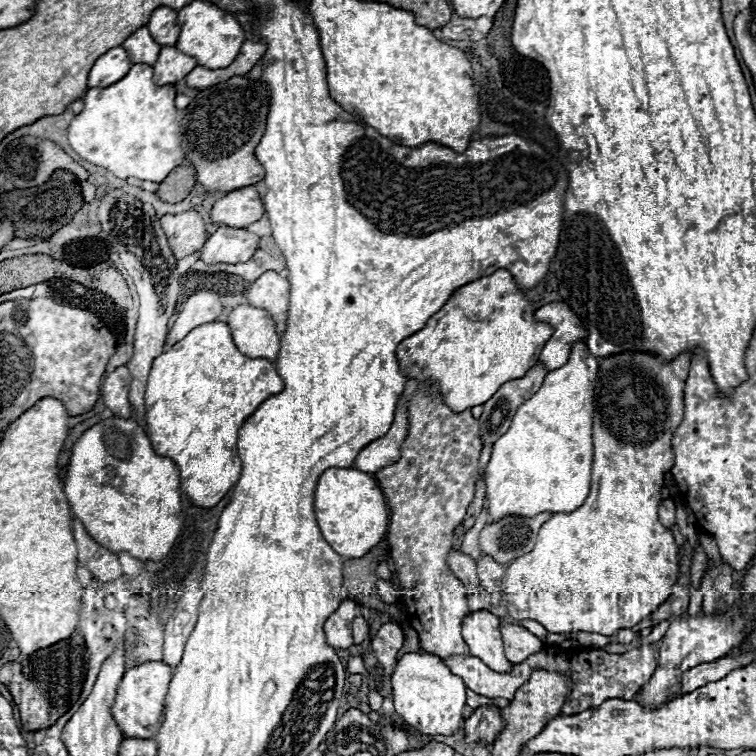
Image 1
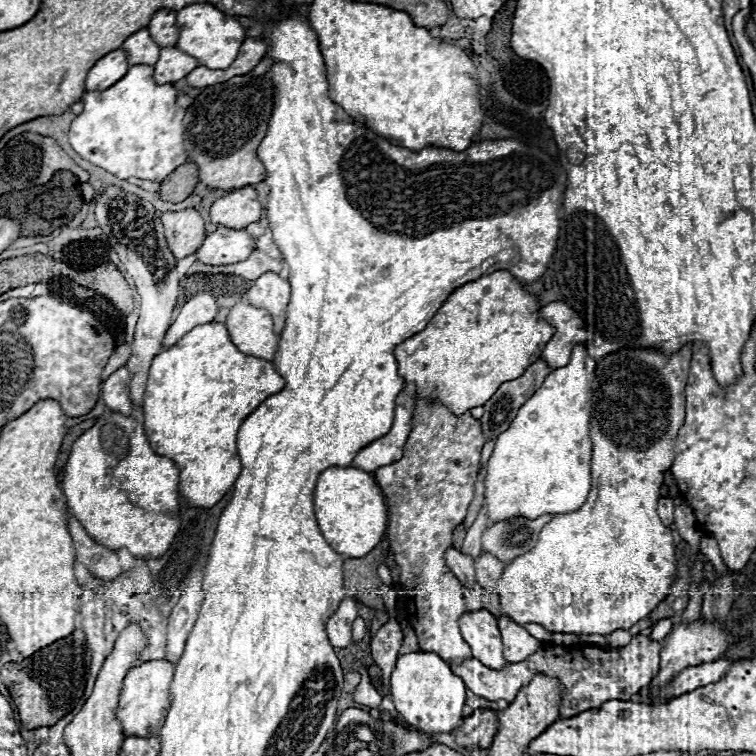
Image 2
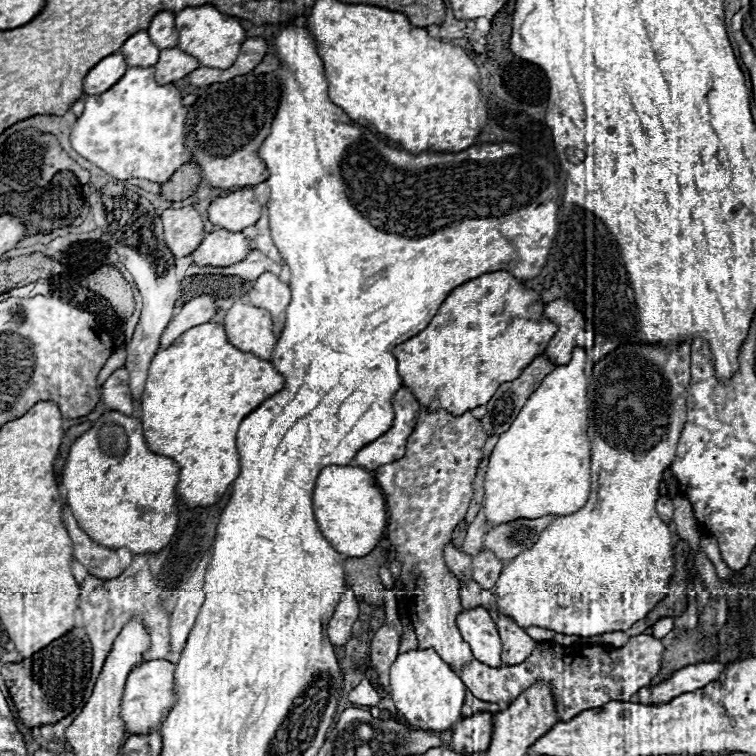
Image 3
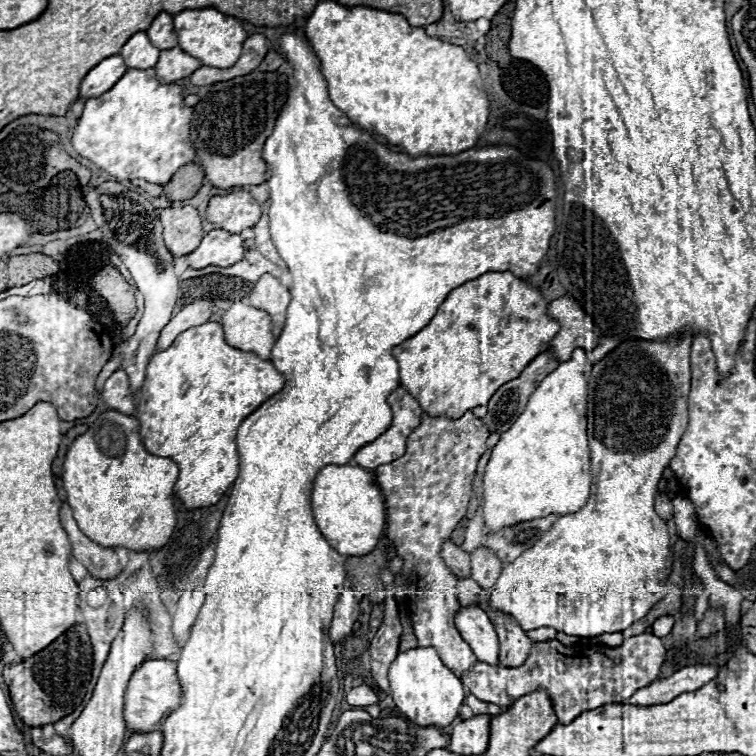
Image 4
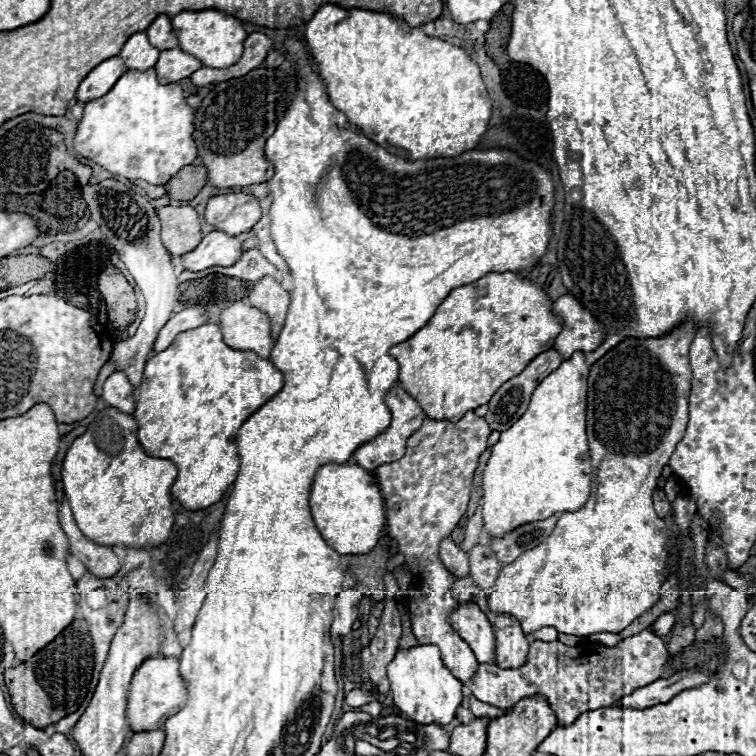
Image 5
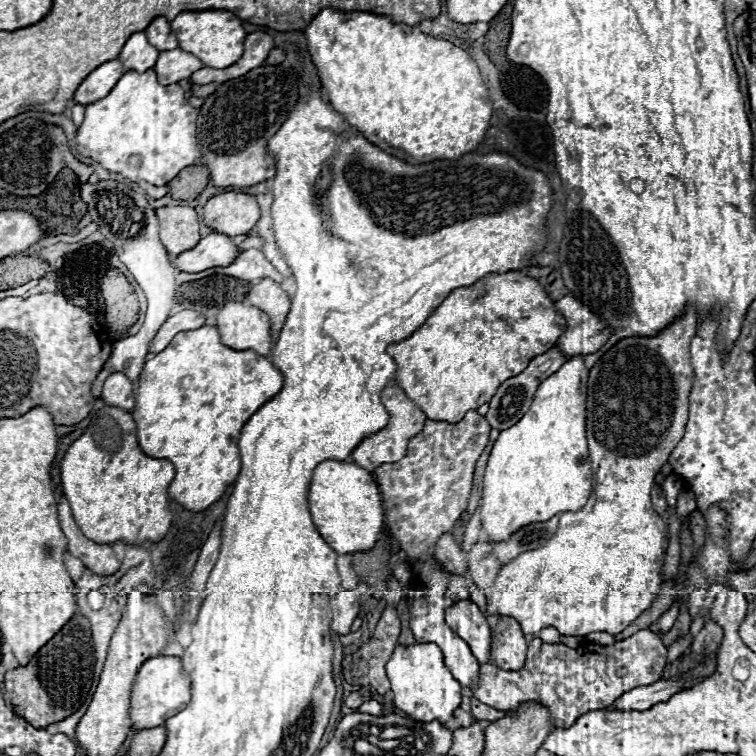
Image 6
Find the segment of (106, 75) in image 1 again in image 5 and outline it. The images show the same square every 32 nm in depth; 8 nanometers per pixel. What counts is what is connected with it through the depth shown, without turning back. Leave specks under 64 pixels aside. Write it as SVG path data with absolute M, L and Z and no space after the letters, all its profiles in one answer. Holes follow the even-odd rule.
M120 56L104 60L102 64L98 64L80 84L78 92L76 92L76 100L78 102L90 102L96 98L102 98L106 92L110 92L110 88L118 82L118 76L122 76L122 72L126 72L124 62L120 60Z

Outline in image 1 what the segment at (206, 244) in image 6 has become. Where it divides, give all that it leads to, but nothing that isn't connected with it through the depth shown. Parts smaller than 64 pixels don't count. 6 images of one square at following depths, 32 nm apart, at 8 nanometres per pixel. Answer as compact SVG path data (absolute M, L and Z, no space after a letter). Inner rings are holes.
M222 226L200 250L200 260L206 264L238 264L252 258L258 250L258 236L250 234L246 228Z

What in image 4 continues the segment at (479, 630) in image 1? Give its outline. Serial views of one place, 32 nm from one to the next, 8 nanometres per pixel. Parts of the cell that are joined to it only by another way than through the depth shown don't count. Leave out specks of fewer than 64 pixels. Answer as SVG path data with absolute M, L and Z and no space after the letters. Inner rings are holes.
M478 606L460 608L454 616L454 626L470 644L476 658L486 664L498 664L498 636L490 618Z

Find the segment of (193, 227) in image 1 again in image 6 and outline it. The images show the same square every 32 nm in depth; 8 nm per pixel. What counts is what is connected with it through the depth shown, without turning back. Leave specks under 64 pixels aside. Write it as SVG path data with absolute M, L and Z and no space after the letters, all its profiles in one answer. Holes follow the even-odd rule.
M162 206L156 208L156 216L160 220L160 238L166 246L170 258L178 256L178 252L186 252L186 248L194 248L200 240L200 224L194 208L190 206Z

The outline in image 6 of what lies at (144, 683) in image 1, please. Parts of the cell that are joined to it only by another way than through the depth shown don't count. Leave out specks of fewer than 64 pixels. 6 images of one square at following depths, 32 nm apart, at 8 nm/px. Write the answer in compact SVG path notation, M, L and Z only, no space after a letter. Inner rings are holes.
M158 656L142 664L132 688L132 726L136 730L162 726L170 716L178 714L190 702L190 678L178 656Z

